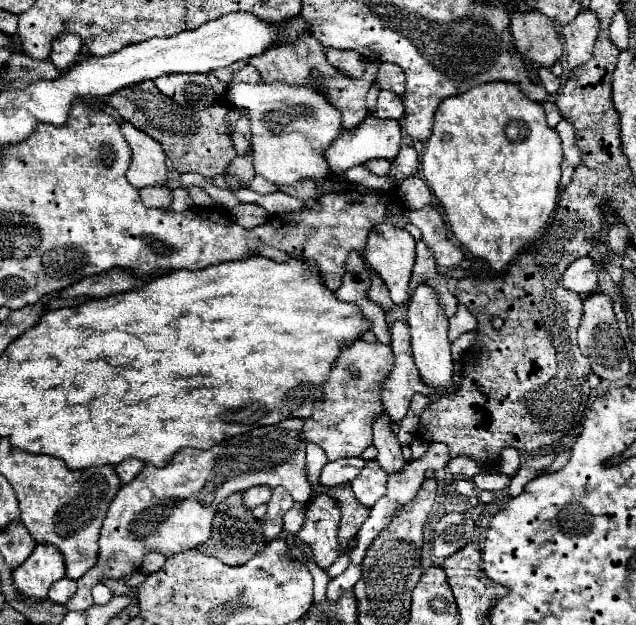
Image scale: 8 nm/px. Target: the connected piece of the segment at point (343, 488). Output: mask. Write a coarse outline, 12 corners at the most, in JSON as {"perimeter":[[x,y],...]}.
{"perimeter":[[350,485],[316,487],[338,499],[342,509],[340,549],[354,537],[368,517],[368,509],[356,499]]}

